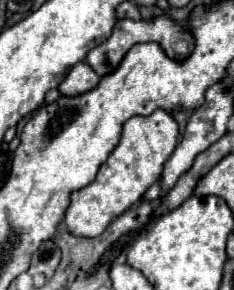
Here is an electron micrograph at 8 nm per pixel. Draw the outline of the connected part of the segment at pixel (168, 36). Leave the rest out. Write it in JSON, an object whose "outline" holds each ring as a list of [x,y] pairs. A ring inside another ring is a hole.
{"outline":[[[156,16],[152,20],[118,20],[116,26],[114,26],[114,32],[112,36],[96,46],[94,50],[88,52],[86,56],[86,62],[92,66],[92,70],[96,70],[96,74],[100,76],[106,76],[106,74],[112,74],[112,70],[116,70],[116,66],[120,66],[122,58],[126,56],[126,52],[134,46],[134,44],[148,44],[148,42],[156,42],[162,46],[162,50],[172,58],[172,60],[184,60],[188,58],[188,54],[192,52],[194,48],[194,38],[190,34],[190,30],[186,26],[180,26],[178,22],[174,22],[170,16]]]}

